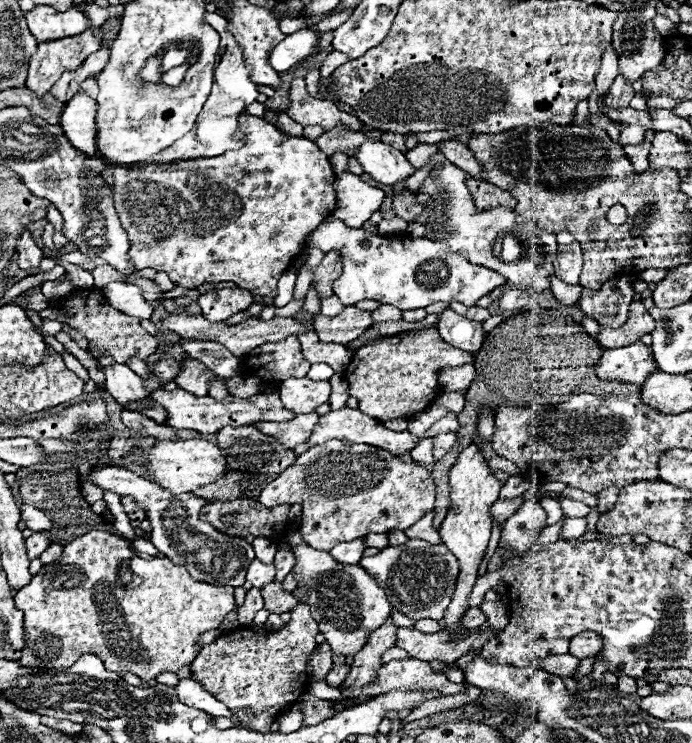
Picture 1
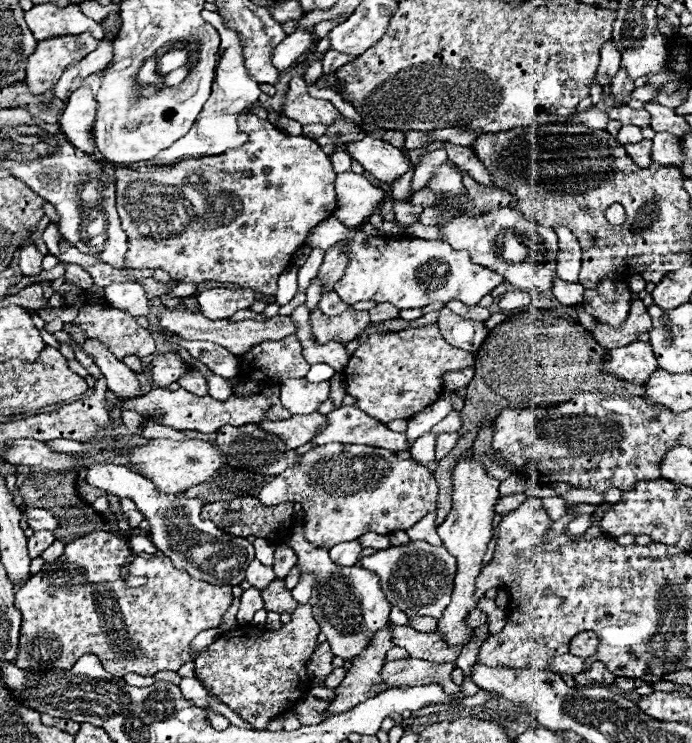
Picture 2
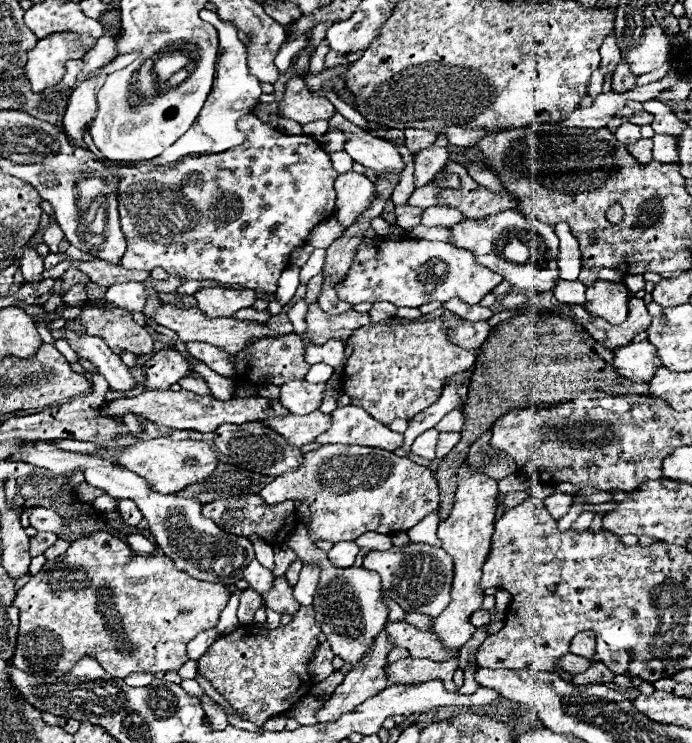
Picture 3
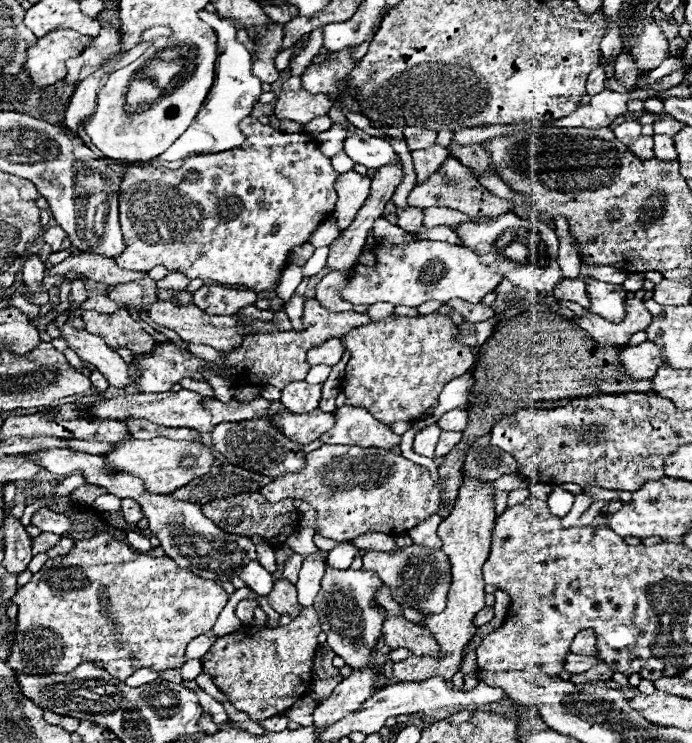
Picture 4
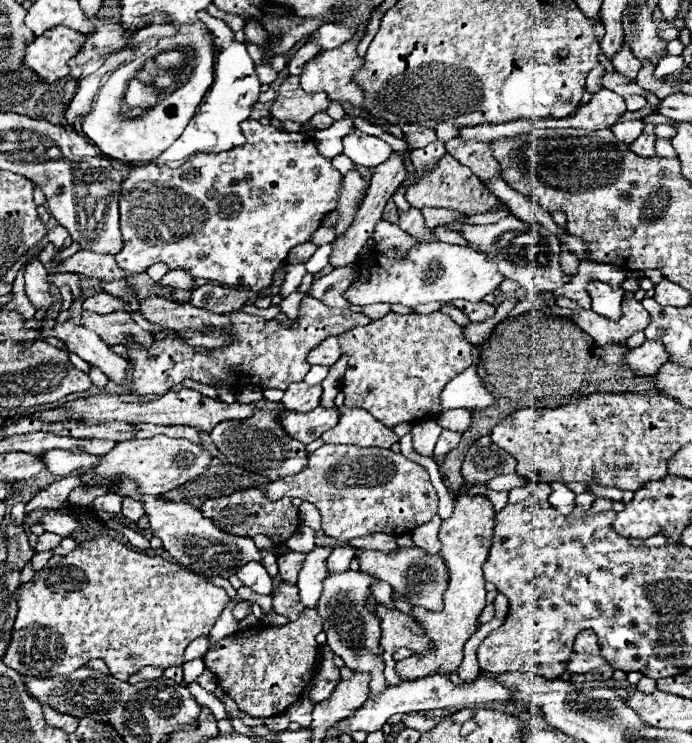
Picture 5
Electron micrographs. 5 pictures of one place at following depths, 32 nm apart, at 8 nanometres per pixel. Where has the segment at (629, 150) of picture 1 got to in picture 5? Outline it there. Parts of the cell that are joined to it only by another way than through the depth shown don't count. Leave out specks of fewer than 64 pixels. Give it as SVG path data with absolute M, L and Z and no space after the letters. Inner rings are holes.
M642 134L636 142L630 144L630 150L638 152L638 156L654 156L654 142L656 142L654 134Z

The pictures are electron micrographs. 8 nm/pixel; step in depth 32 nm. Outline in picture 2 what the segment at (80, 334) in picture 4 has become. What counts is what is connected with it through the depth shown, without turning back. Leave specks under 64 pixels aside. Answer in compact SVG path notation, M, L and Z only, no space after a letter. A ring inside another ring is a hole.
M86 340L84 346L80 348L94 358L96 366L108 380L108 390L116 394L118 400L130 400L132 396L142 396L142 384L136 378L136 374L124 362L116 360L104 344L100 344L98 340Z

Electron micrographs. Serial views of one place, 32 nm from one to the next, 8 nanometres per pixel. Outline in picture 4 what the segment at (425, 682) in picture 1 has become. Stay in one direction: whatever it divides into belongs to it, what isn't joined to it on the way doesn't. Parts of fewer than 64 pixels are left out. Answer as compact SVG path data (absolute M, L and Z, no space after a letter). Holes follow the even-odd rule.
M462 472L462 484L458 488L456 504L448 518L442 520L438 526L438 538L442 540L442 550L448 554L452 562L452 584L448 592L448 606L442 614L428 616L426 628L434 634L434 638L440 644L440 650L446 654L444 658L418 658L410 656L402 662L396 662L392 666L392 674L396 682L414 682L414 680L428 680L430 676L442 676L448 684L452 682L452 676L460 670L462 662L462 648L468 644L468 640L476 634L476 626L472 624L472 618L478 610L484 608L484 582L482 582L482 566L490 552L490 540L496 520L494 510L494 486L490 480L478 480L468 478Z

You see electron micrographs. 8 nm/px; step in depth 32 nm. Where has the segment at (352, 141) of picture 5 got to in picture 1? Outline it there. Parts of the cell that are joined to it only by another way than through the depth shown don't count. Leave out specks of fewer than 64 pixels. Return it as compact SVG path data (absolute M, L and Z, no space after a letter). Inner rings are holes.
M364 140L364 144L358 148L356 156L354 156L364 172L384 184L384 186L396 186L398 182L410 178L416 168L406 160L406 156L398 150L394 150L392 146L388 144L382 144L382 142L372 142L372 140Z

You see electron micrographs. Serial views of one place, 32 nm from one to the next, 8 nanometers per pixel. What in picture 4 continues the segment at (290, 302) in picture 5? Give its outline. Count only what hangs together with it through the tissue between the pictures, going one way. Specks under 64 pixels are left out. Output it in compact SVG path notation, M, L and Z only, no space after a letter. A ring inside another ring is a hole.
M288 300L288 302L282 306L282 310L284 310L284 312L286 312L286 306L288 306L288 316L290 316L292 326L298 330L298 326L300 326L300 312L302 312L302 304L300 304L300 300Z

